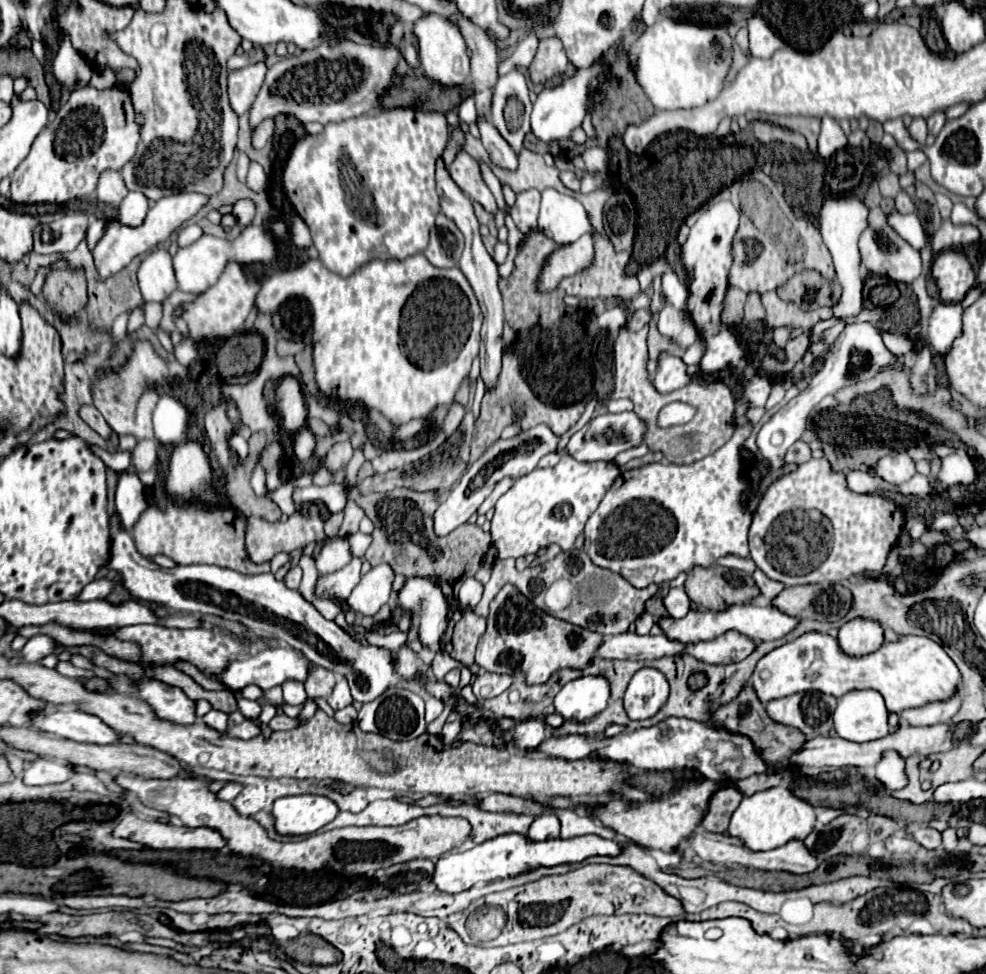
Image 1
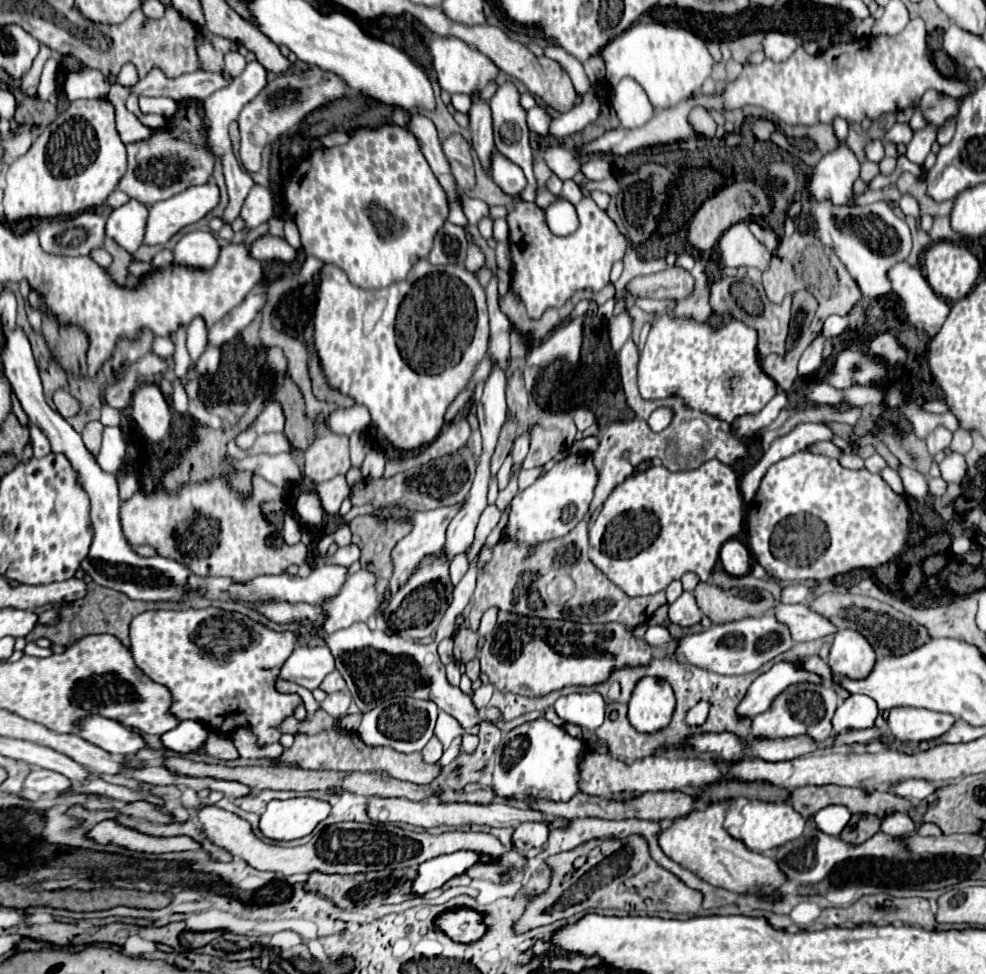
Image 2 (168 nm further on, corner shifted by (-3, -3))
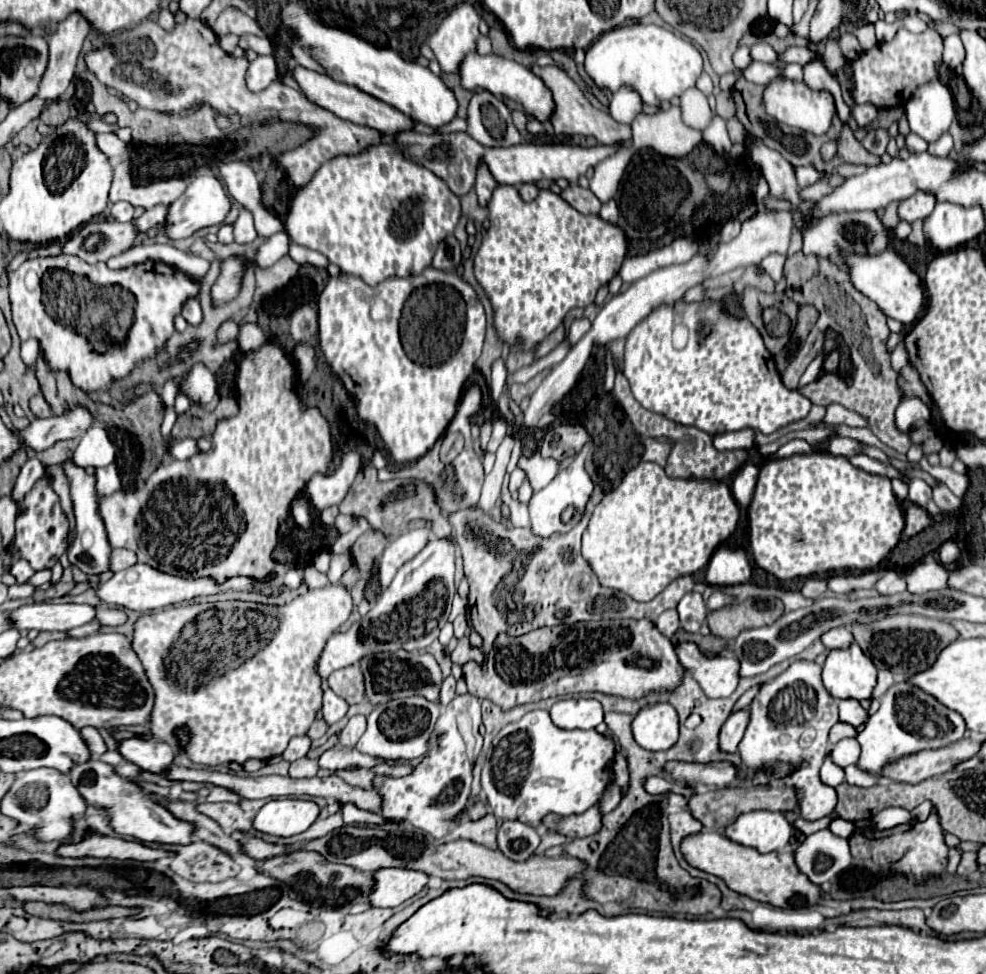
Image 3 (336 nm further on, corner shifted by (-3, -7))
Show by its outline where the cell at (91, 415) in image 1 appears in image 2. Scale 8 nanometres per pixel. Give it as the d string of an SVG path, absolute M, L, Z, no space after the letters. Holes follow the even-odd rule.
M55 390L53 392L53 404L55 404L55 410L63 418L69 418L69 416L79 414L79 402L67 390Z

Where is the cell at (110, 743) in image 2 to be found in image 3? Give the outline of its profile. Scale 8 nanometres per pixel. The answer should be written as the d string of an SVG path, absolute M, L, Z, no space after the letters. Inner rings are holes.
M139 736L123 738L117 742L117 750L125 760L141 766L147 772L157 772L157 774L163 772L175 758L173 748L167 742L155 738L149 740L143 740Z

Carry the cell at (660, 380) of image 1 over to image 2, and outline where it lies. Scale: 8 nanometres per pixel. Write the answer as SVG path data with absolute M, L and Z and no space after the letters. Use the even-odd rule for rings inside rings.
M669 314L655 318L639 352L637 382L645 400L679 396L687 408L729 424L739 416L763 410L777 394L775 380L759 364L757 332L739 320L711 328L693 318L673 318Z

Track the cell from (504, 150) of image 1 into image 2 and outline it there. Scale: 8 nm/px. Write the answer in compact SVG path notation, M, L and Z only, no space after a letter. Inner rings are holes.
M495 150L491 160L493 182L513 198L507 212L509 224L509 256L511 256L511 290L525 304L531 320L543 316L547 308L561 308L577 290L599 292L609 284L609 272L613 262L621 260L627 250L627 238L619 232L617 224L603 212L591 196L585 196L577 206L579 228L569 236L555 236L545 220L545 210L535 202L521 200L525 188L525 176L519 166L499 158Z

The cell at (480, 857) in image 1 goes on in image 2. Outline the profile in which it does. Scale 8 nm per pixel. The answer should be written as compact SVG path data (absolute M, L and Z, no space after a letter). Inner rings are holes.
M453 852L453 854L445 854L445 856L437 856L433 860L427 860L423 864L419 864L417 868L417 878L411 884L411 890L419 896L427 894L433 888L443 886L443 882L447 882L451 876L459 876L467 870L467 866L473 866L475 862L489 862L491 858L479 858L479 854L471 854L471 852Z

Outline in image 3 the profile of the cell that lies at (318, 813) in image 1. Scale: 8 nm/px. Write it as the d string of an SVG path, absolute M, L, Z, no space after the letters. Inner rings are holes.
M269 800L253 818L253 826L257 832L289 838L305 832L319 818L319 812L321 808L311 800Z

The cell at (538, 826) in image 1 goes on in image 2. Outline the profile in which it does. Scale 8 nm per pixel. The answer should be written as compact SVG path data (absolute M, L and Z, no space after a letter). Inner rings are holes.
M523 822L513 830L513 846L517 850L531 850L531 848L541 848L547 842L549 830L543 826L543 822Z

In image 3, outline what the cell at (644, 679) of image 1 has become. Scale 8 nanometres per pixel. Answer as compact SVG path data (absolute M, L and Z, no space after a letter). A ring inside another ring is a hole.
M669 702L643 706L633 718L635 742L645 750L667 750L679 738L677 712Z

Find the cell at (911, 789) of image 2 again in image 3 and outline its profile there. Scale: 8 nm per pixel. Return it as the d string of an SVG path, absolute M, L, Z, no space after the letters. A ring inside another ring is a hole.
M847 766L845 768L845 778L849 784L855 784L855 786L863 786L863 788L871 788L875 784L879 784L879 776L877 774L867 774L865 770L859 770L857 766Z

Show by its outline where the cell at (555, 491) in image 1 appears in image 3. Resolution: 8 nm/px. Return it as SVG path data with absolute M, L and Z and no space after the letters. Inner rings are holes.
M575 458L553 478L553 482L549 486L535 492L533 498L529 500L531 532L535 536L543 536L543 538L557 534L557 532L569 532L581 520L591 492L593 492L593 482L583 468L583 460Z

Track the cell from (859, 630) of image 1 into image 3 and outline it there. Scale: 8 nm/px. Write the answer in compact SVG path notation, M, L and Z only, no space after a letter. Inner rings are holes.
M853 642L847 650L831 650L827 654L823 684L835 698L871 698L877 684L877 668Z

